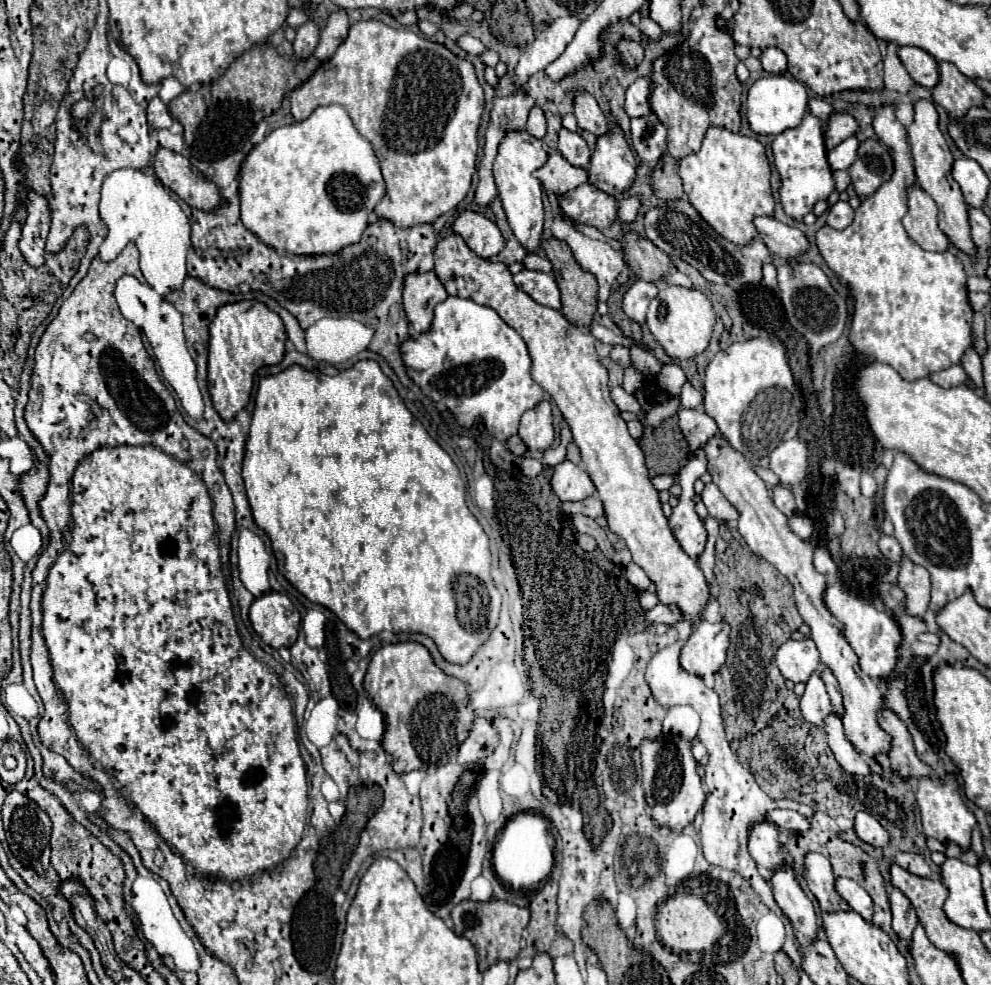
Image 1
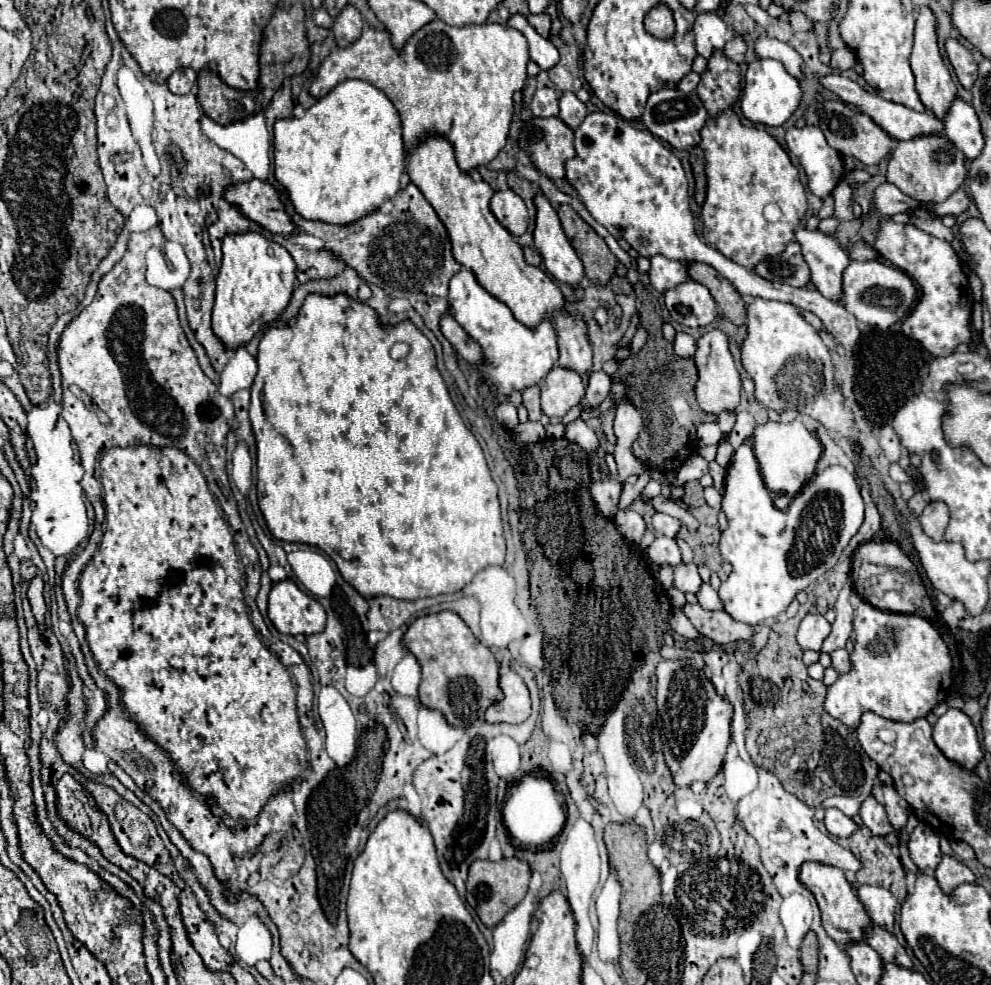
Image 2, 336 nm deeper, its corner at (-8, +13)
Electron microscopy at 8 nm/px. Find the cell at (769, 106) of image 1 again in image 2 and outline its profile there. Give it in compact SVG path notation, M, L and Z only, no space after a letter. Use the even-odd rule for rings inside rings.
M755 59L749 63L741 95L741 111L745 119L767 127L779 127L793 115L793 111L799 107L799 101L801 101L799 81L791 77L785 71L785 67L781 67L781 63L777 63L775 59Z

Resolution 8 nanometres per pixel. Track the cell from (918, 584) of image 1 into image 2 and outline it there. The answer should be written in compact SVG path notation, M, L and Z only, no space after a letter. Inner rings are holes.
M931 501L923 509L923 513L919 515L919 519L921 519L921 525L925 527L925 533L931 539L941 541L943 533L945 533L945 527L949 523L949 507L943 501Z

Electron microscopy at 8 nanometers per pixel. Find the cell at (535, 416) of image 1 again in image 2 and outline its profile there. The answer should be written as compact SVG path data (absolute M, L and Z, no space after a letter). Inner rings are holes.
M553 367L545 379L539 383L541 389L541 409L549 417L563 417L571 407L575 407L583 395L585 385L577 371L565 367Z

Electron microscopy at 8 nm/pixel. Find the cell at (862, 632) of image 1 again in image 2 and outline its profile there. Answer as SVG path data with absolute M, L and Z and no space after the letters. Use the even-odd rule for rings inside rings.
M861 601L853 619L855 647L851 653L851 671L827 687L825 711L857 729L861 715L873 711L879 717L909 723L927 717L931 709L945 701L951 687L951 655L937 629L919 615L891 613Z

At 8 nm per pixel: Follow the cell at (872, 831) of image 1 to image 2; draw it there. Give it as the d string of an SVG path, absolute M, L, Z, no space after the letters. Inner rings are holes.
M873 795L863 801L859 815L861 815L865 827L869 827L873 831L873 835L889 835L893 831L893 825L887 819L883 803L879 803Z

